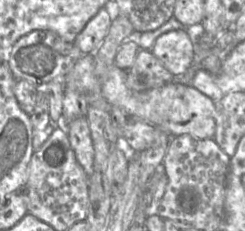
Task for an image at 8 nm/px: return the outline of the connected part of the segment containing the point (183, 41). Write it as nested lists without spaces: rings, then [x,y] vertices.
[[[201,25],[171,30],[160,35],[151,52],[174,76],[181,76],[193,64],[194,38],[203,34]]]

